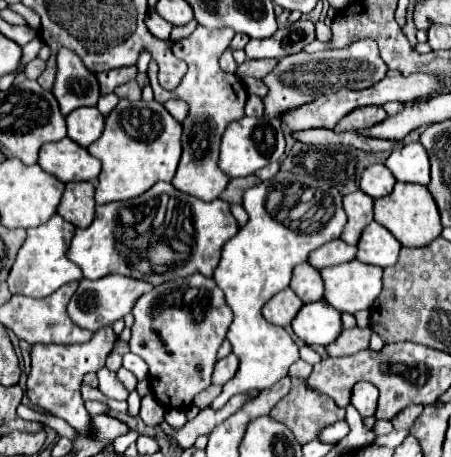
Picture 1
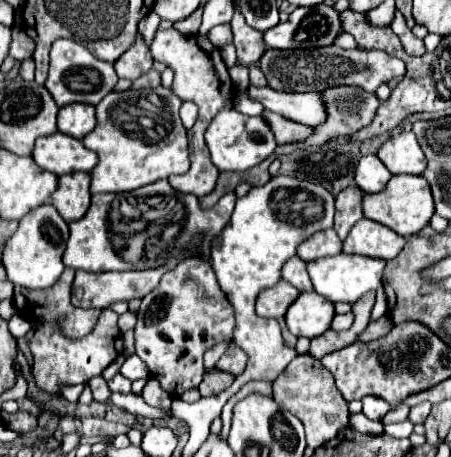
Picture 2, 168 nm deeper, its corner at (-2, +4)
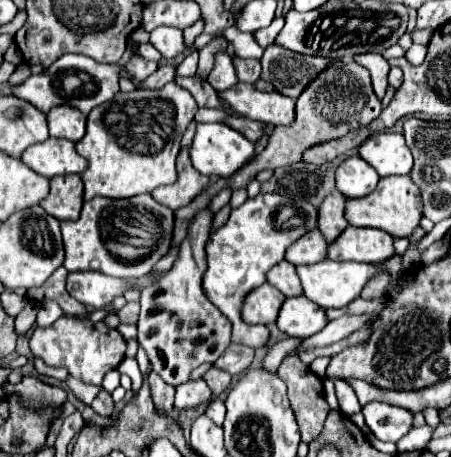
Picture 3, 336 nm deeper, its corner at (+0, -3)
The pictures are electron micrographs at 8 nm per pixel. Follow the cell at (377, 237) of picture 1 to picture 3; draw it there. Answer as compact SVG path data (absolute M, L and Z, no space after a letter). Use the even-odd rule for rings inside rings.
M348 225L338 239L328 245L328 259L374 263L394 255L392 235L382 229L364 229Z

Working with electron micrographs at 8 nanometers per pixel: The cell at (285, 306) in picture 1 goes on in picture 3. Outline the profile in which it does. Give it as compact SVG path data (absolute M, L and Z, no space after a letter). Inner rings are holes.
M264 283L250 291L244 297L244 307L242 307L242 321L256 325L256 323L272 323L276 321L276 315L284 303L284 295L276 291L270 283Z

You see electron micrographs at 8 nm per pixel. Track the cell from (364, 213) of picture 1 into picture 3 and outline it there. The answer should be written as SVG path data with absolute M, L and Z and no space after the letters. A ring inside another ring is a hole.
M332 191L318 207L318 229L328 243L332 243L348 227L348 221L344 219L344 205L346 197L340 191Z

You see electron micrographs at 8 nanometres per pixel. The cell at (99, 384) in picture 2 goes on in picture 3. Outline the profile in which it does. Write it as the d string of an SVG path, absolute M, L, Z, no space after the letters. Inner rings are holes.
M100 391L98 393L98 397L92 401L92 405L90 405L98 415L104 415L104 417L110 417L112 415L112 411L114 411L114 401L112 401L112 397L110 397L110 393L108 391Z

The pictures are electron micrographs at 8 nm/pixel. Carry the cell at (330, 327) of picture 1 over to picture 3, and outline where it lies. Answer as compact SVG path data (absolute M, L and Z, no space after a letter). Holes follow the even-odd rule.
M288 297L278 313L278 329L290 337L310 337L318 333L326 323L326 313L322 307L306 297Z

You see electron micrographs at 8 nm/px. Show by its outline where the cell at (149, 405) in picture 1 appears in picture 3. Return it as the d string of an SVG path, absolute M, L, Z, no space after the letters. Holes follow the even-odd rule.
M154 371L150 373L148 377L148 383L150 383L150 389L152 389L152 399L154 399L154 405L160 413L168 415L172 413L172 403L174 403L174 387L168 385L166 381L160 379L160 375L156 375Z

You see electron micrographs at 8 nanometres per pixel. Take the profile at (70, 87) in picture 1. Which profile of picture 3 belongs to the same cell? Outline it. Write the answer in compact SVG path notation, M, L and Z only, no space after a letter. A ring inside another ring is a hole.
M66 53L40 75L30 75L24 83L12 87L12 95L32 103L42 113L48 113L56 105L72 105L88 115L96 105L106 103L118 93L118 67L120 65L100 65L84 55Z

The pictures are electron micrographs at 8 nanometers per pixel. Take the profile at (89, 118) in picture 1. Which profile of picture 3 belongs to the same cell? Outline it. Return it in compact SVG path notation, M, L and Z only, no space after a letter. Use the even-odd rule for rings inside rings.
M70 105L52 107L46 113L46 121L52 137L64 137L74 143L84 137L86 117L80 111L76 111L76 107L70 107Z

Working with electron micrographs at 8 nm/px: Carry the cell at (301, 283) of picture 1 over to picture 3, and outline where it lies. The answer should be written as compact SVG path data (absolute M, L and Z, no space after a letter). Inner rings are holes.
M280 261L276 263L268 273L266 279L270 285L274 285L278 291L282 291L286 297L296 297L302 295L302 287L300 287L300 279L294 271L294 265L288 261Z

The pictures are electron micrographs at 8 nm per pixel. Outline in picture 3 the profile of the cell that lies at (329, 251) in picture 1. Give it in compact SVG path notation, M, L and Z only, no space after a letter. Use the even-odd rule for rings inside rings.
M308 231L306 235L302 235L298 241L294 241L288 249L286 249L286 261L290 261L292 265L312 265L316 261L326 259L326 249L328 243L322 239L320 231Z

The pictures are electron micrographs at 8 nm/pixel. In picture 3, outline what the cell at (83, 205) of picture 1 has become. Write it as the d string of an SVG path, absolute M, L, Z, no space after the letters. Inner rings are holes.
M56 175L50 179L50 193L40 205L60 221L74 221L82 209L82 193L80 175Z

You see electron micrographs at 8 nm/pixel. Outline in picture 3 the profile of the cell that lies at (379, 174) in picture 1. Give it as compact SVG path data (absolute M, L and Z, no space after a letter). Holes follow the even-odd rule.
M358 155L346 157L338 167L336 167L336 189L344 197L364 197L374 191L378 183L376 171Z

